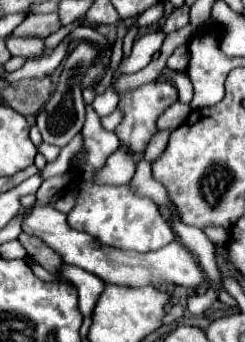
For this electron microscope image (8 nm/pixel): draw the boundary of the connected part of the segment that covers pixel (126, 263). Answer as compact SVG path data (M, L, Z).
M49 205L33 209L27 219L23 221L22 231L27 235L35 236L43 243L47 243L53 251L61 255L61 259L67 265L81 267L85 271L91 271L93 275L101 277L105 283L113 285L125 285L125 287L145 287L145 285L183 285L183 287L199 287L207 283L203 269L195 263L191 251L179 243L173 241L167 247L159 251L139 253L139 251L125 251L115 247L103 247L97 243L91 235L79 233L71 229L67 222L67 215L59 212Z

